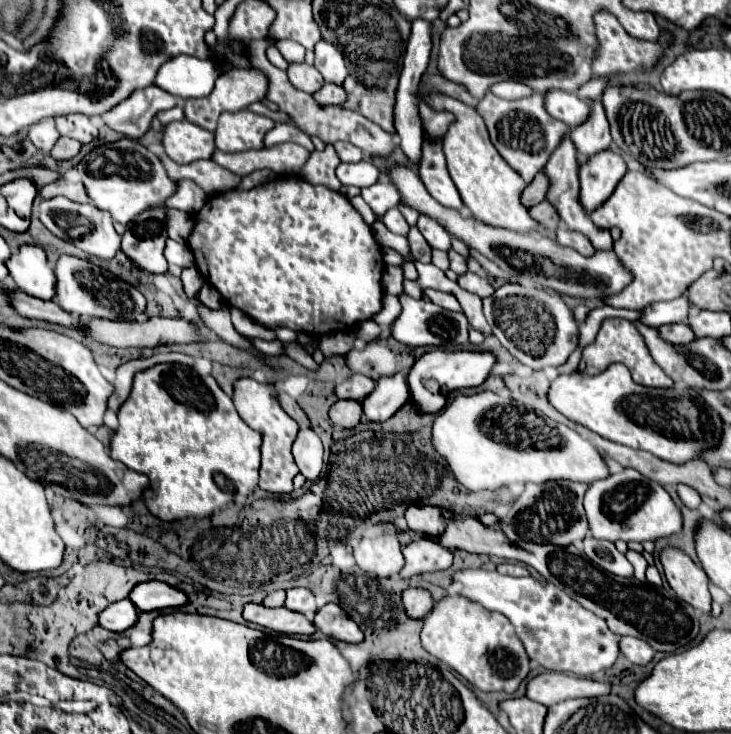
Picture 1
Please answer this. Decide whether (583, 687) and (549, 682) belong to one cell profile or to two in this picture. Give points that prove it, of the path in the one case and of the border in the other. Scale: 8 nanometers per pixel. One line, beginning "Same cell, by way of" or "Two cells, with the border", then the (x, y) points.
Same cell, by way of (566, 686)

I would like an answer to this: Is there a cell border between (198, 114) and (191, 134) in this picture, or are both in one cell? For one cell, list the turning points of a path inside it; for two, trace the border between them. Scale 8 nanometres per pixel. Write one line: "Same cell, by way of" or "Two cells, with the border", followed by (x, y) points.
Two cells, with the border (185, 118), (188, 121), (194, 123), (194, 125), (202, 127), (202, 129), (207, 129), (208, 131), (214, 132)

